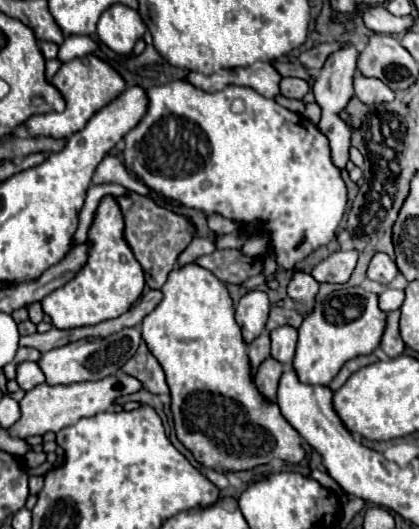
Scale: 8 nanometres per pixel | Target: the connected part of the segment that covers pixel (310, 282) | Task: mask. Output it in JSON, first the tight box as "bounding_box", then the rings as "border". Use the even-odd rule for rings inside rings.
{"bounding_box":[287,270,319,308],"border":[[[295,270],[291,276],[291,282],[287,286],[287,294],[289,298],[293,298],[295,302],[307,304],[309,308],[315,304],[315,294],[319,290],[319,282],[311,276],[311,272],[305,270]]]}

